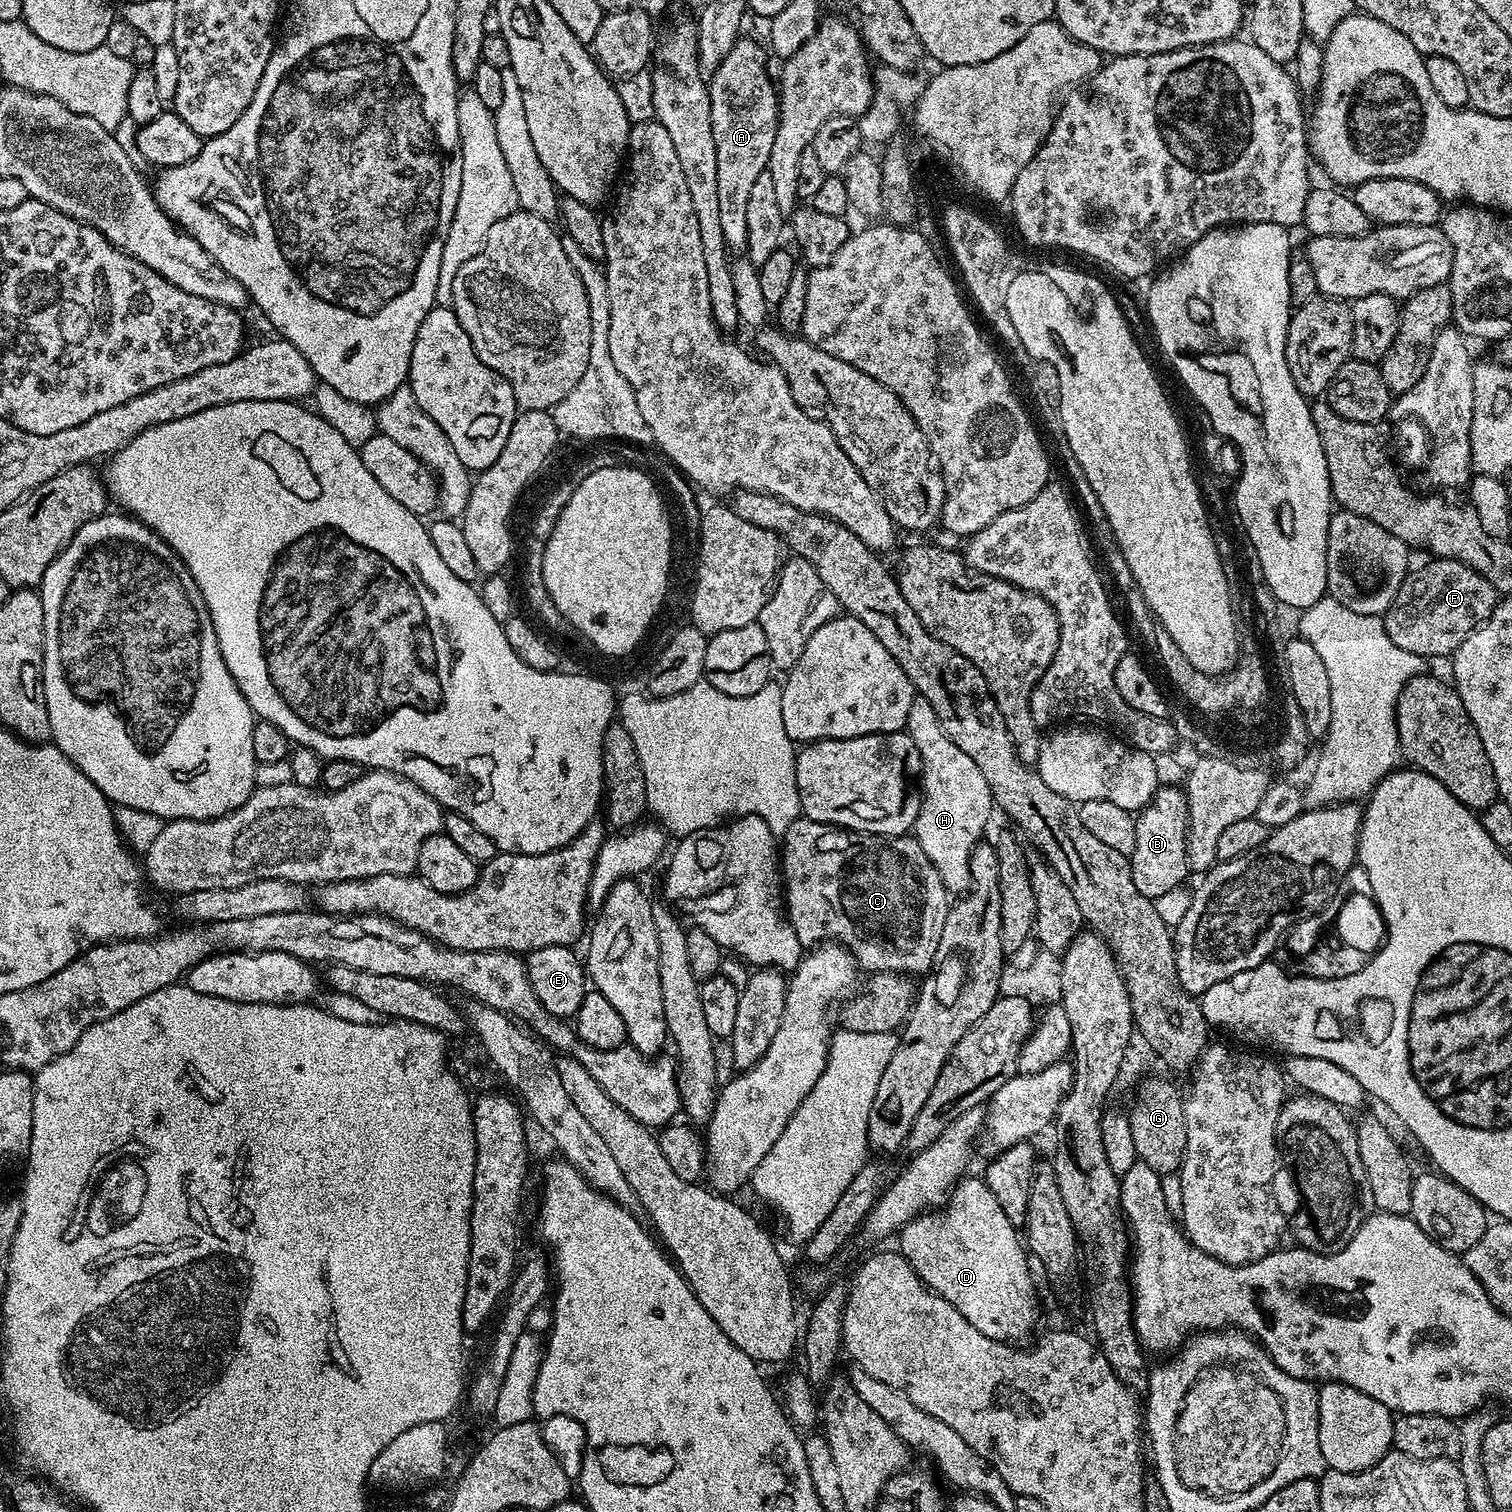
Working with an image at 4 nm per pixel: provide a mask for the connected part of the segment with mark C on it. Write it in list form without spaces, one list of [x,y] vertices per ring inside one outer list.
[[[807,818],[796,819],[789,829],[782,835],[782,888],[786,893],[786,915],[792,924],[794,934],[798,934],[798,942],[801,949],[811,950],[825,942],[843,944],[852,953],[853,960],[865,973],[899,972],[902,974],[902,966],[908,966],[908,959],[912,956],[912,938],[920,934],[940,932],[944,925],[944,914],[950,907],[950,894],[944,888],[942,878],[938,878],[938,872],[926,858],[926,850],[916,840],[915,835],[902,836],[873,836],[862,832],[850,832],[846,828],[833,828],[822,822],[814,822]]]

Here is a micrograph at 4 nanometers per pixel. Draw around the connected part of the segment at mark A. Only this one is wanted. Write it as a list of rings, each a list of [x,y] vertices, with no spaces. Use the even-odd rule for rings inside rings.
[[[747,38],[737,40],[726,58],[722,58],[722,62],[711,72],[708,80],[710,122],[714,126],[714,146],[718,150],[718,214],[722,221],[722,234],[732,250],[747,249],[746,201],[750,199],[750,189],[754,187],[758,174],[768,171],[770,150],[774,150],[774,138],[780,125],[778,88],[773,77],[772,80],[768,77],[769,57],[766,55],[765,45],[761,41],[760,44]]]

